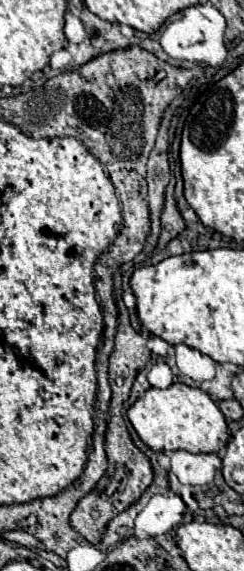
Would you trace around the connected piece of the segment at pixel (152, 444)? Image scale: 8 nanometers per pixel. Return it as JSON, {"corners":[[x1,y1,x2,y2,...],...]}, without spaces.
{"corners":[[173,383,169,389,147,389,127,411,131,425,141,441,155,453,189,451,189,453,219,453,227,443,227,421,213,399,185,383]]}

